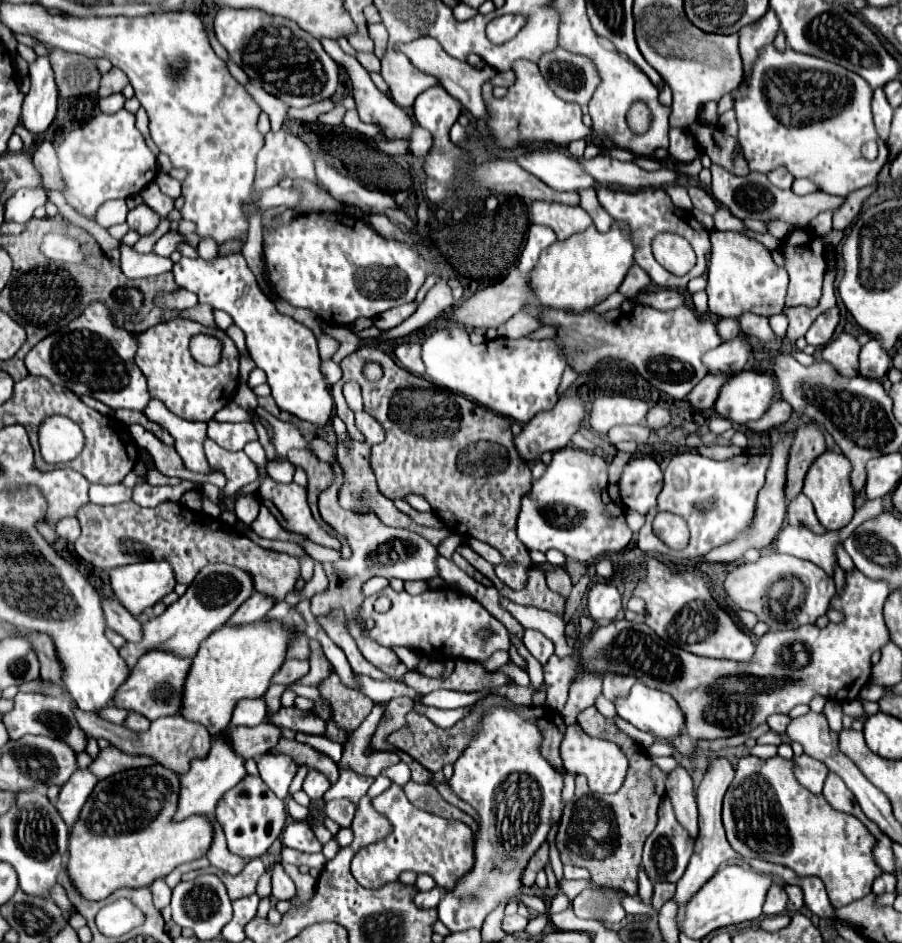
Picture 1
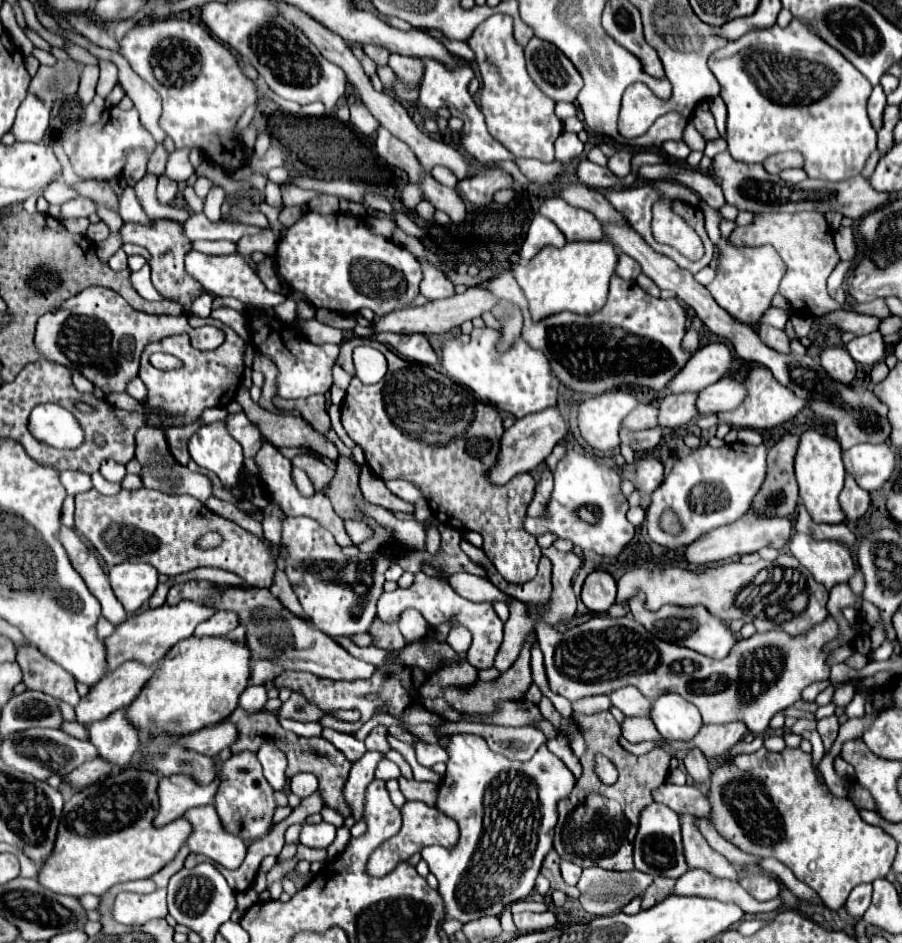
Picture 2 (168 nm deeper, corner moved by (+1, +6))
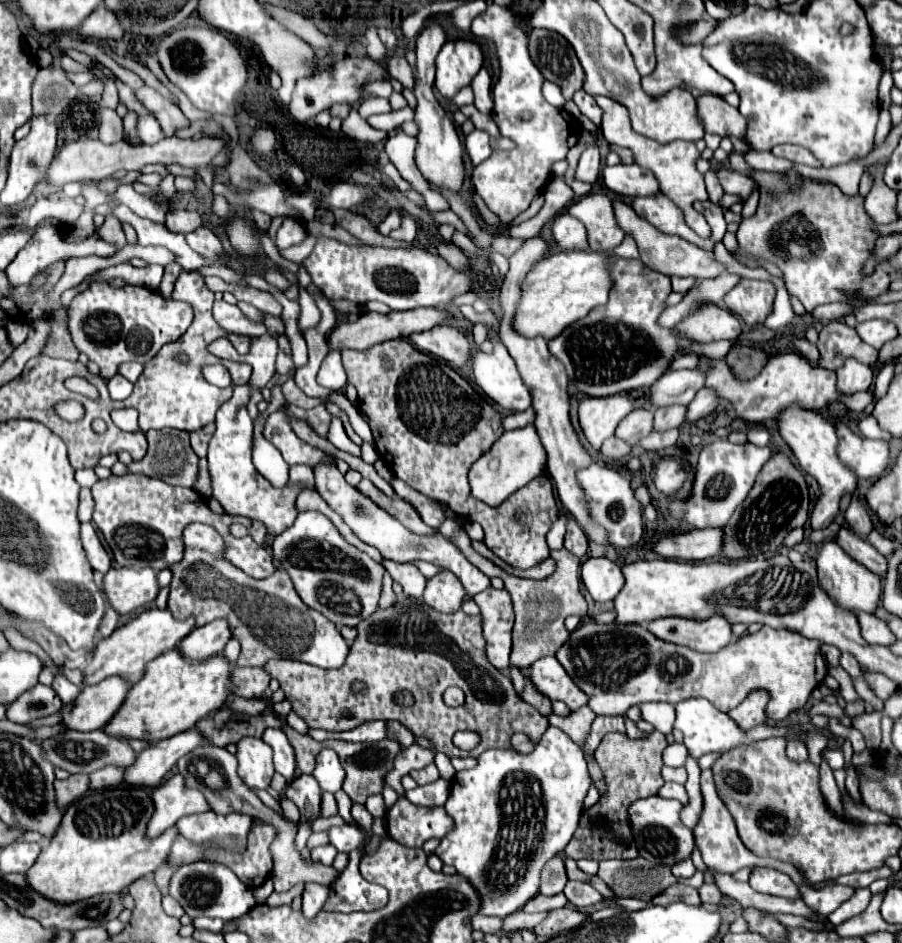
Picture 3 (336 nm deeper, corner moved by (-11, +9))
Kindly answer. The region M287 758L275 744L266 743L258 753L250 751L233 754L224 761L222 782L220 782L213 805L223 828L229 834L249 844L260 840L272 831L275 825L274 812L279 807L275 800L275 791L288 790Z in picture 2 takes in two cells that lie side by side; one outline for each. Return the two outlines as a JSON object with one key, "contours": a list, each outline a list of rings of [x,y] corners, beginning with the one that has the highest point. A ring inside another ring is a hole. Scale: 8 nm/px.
{"contours":[[[[266,743],[256,753],[261,764],[267,783],[275,791],[288,790],[289,779],[287,778],[287,758],[275,744]]],[[[239,752],[224,761],[222,782],[218,786],[213,805],[223,828],[247,844],[260,840],[272,831],[275,825],[272,819],[279,806],[275,800],[275,790],[267,783],[255,753]]]]}

